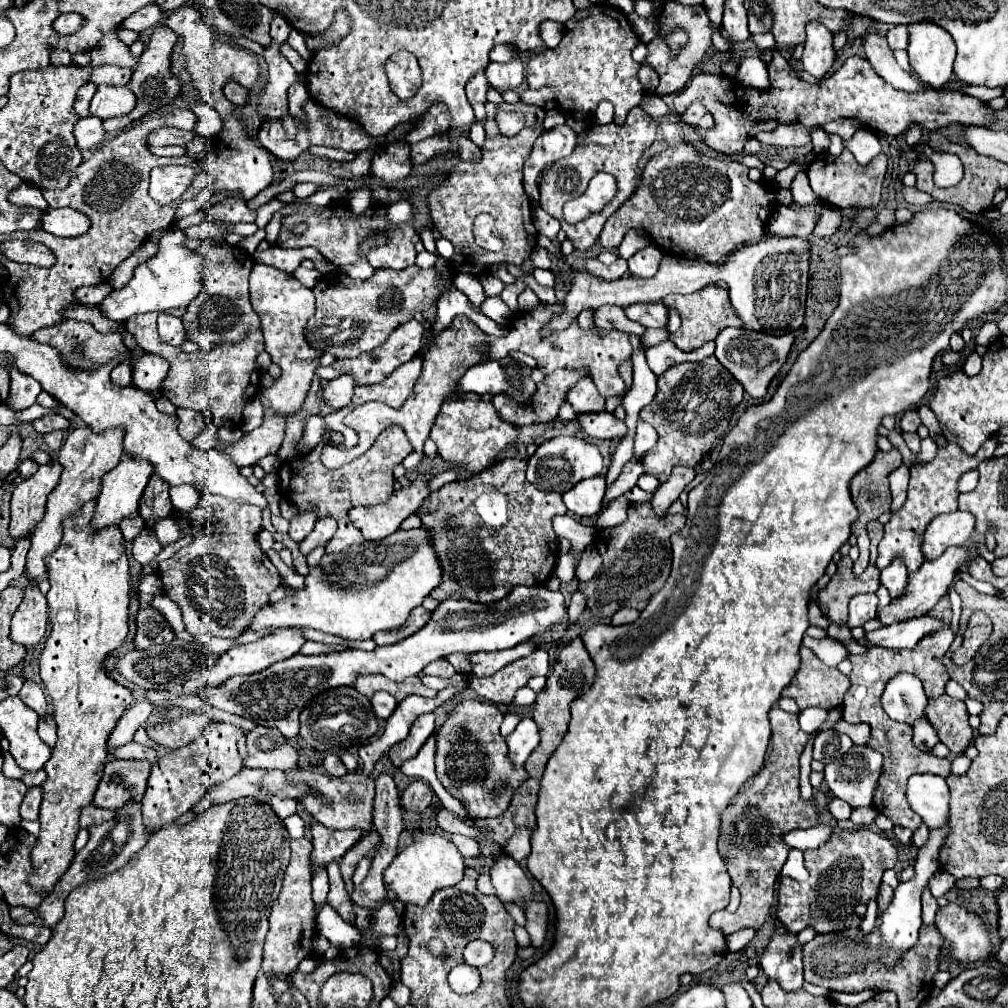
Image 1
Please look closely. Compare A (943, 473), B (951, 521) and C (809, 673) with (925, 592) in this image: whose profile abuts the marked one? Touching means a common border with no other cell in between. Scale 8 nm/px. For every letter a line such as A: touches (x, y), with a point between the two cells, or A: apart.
A: touches (918, 568)
B: touches (944, 551)
C: apart

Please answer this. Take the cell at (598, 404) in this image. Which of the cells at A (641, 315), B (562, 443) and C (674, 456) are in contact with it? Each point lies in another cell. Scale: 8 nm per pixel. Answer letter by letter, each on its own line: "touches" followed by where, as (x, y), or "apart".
A: apart
B: apart
C: apart

